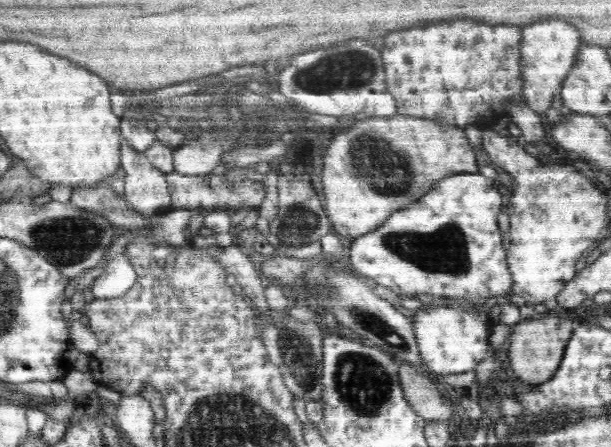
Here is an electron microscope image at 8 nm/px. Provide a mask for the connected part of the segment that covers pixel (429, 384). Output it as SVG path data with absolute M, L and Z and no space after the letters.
M405 363L405 365L400 364L399 378L406 400L419 417L426 422L442 421L447 423L450 431L453 429L451 415L454 409L436 389L435 380L430 374Z

